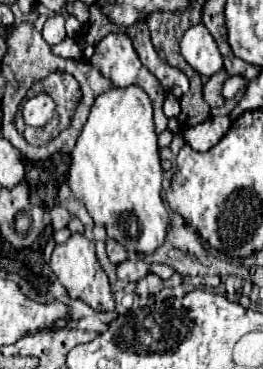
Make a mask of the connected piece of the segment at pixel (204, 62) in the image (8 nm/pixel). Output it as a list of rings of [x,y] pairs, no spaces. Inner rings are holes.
[[[202,23],[192,25],[184,33],[180,41],[180,51],[188,61],[188,65],[204,77],[216,75],[218,71],[224,69],[224,57],[218,49],[218,43]]]

